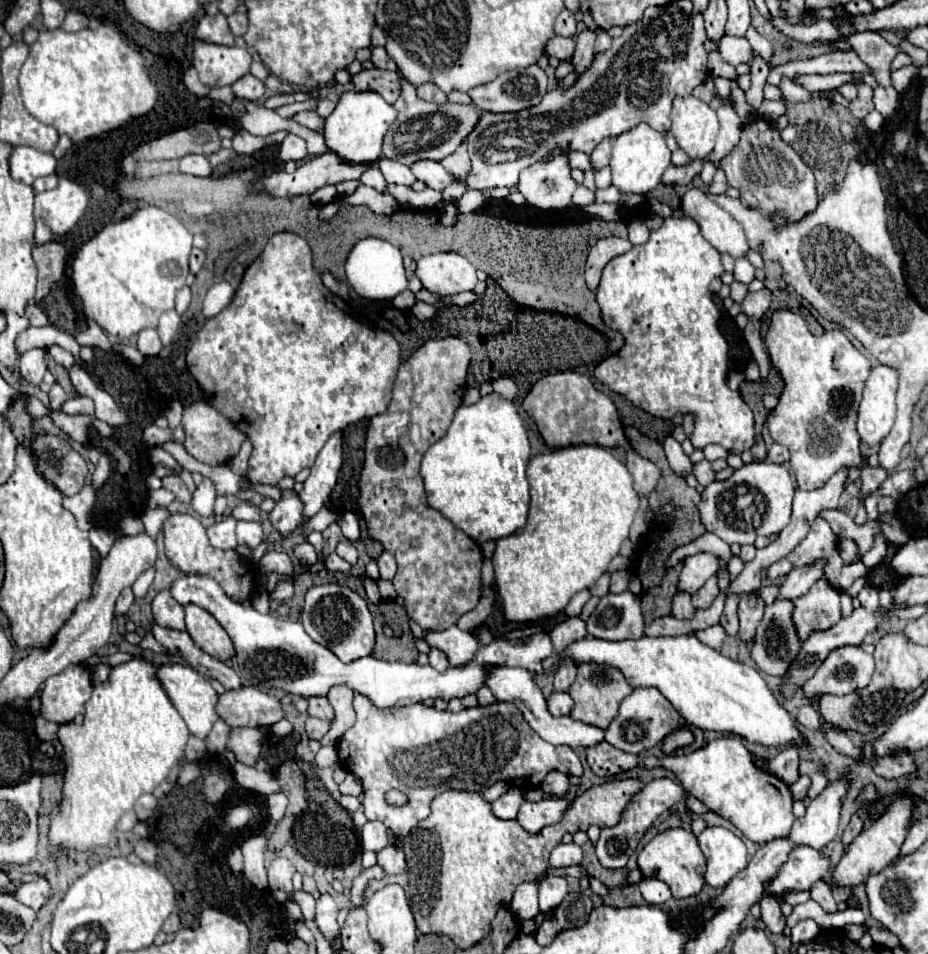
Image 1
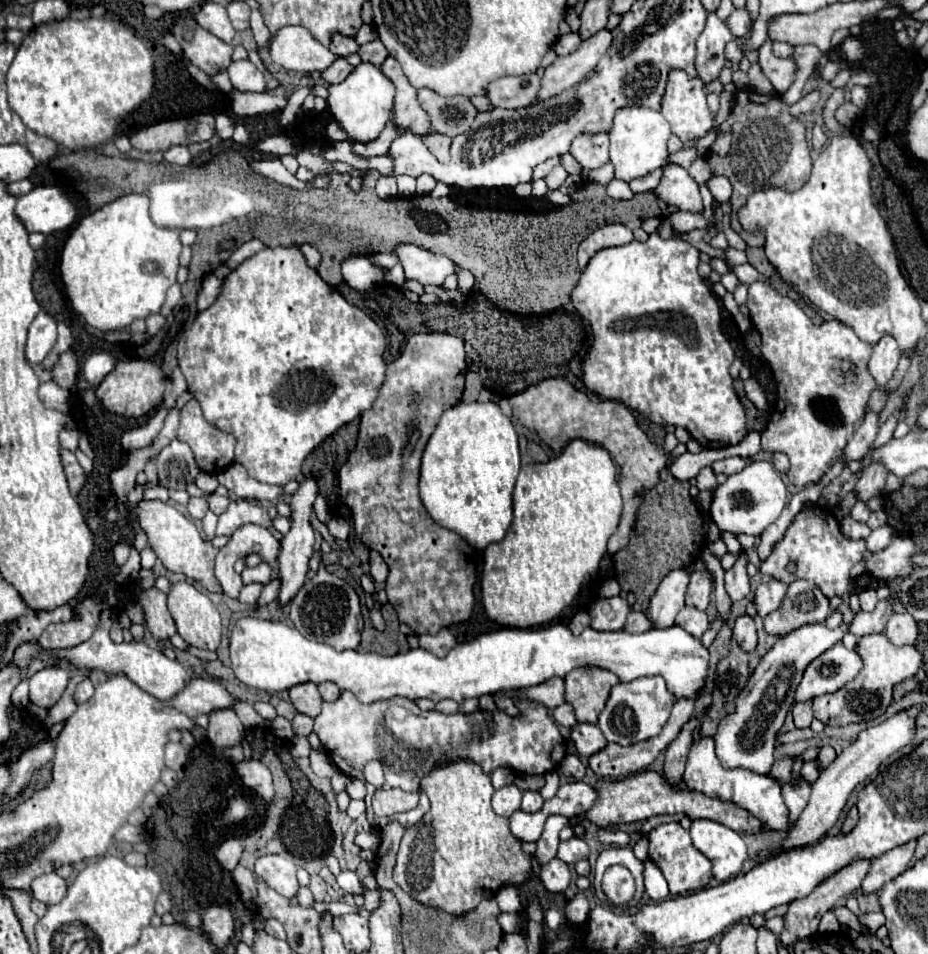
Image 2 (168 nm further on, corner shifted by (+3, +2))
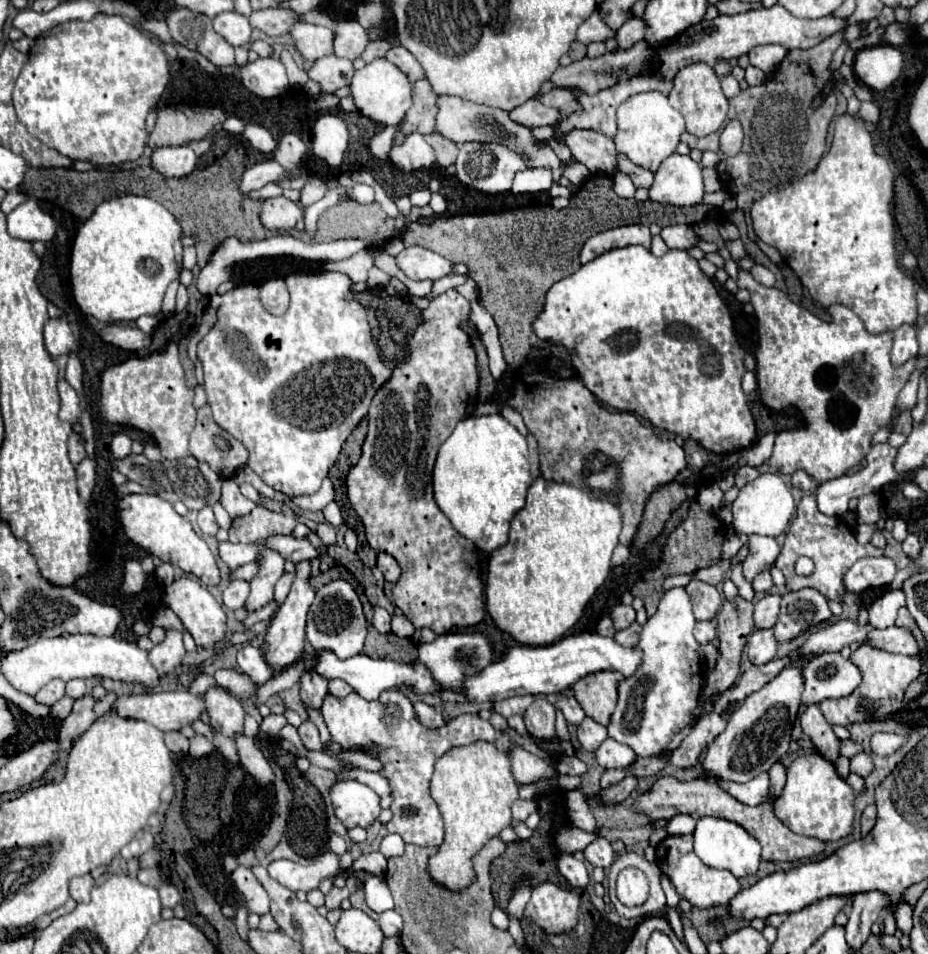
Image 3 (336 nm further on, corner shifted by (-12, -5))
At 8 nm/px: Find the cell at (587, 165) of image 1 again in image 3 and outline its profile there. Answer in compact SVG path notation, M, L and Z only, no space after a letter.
M548 167L540 169L528 169L516 175L512 191L514 193L538 193L548 191L552 187L552 171Z

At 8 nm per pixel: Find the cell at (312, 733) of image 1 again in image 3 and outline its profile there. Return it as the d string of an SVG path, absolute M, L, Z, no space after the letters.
M306 719L306 721L298 727L298 733L300 733L300 739L302 739L302 743L304 743L306 749L310 749L310 751L322 751L320 733L318 733L316 725L314 725L310 719Z

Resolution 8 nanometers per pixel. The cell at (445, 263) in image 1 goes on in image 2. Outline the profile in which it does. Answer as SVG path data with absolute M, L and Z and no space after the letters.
M397 244L393 252L403 264L405 278L417 280L423 286L443 284L443 280L455 272L453 260L449 260L443 254L433 254L429 250L423 250L415 244Z

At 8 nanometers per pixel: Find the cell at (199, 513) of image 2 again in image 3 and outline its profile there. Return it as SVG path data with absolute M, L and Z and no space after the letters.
M204 507L204 509L198 511L198 525L200 525L202 533L206 533L206 535L216 535L218 523L216 523L216 517L214 517L214 513L212 513L210 507Z

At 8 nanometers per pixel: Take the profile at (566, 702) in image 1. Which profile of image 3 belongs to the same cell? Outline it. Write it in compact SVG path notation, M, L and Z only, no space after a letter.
M586 717L580 725L578 725L578 741L582 745L582 749L586 751L596 751L596 747L600 747L600 743L606 739L606 727L598 725L594 719Z

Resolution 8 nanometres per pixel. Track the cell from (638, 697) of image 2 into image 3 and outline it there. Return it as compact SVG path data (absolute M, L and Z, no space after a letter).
M674 587L662 597L658 611L644 623L638 647L644 651L644 663L632 679L624 679L618 687L618 705L608 725L608 737L634 749L640 757L664 751L676 733L680 733L692 717L702 687L702 669L698 659L698 641L692 635L694 613L690 595L684 587Z

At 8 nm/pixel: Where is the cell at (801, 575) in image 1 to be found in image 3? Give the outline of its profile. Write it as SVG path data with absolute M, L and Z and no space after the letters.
M766 595L756 603L756 607L754 607L756 627L772 629L776 625L778 615L780 615L780 601L782 601L780 595Z

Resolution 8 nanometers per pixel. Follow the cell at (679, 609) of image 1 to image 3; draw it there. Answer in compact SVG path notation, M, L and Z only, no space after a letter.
M698 621L694 627L694 637L700 645L706 645L716 639L716 627L712 621Z

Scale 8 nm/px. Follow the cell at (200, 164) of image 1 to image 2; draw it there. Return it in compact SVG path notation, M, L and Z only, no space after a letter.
M187 146L167 148L167 150L163 152L163 158L165 158L167 162L171 162L171 164L181 164L181 166L185 166L185 164L191 162L191 154L189 154Z

